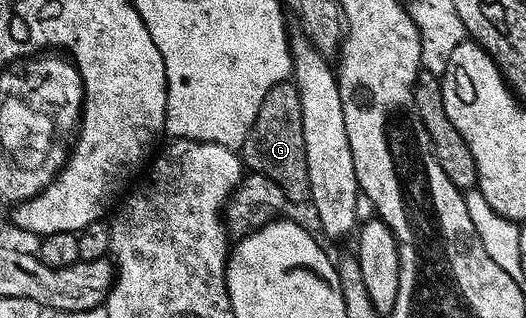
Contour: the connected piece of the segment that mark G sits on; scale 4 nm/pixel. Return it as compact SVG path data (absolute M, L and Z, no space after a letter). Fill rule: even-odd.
M292 83L276 84L263 98L255 126L239 155L250 173L265 175L283 190L288 203L308 205L311 194L311 174L307 170L307 142L303 142L303 102L295 95Z

